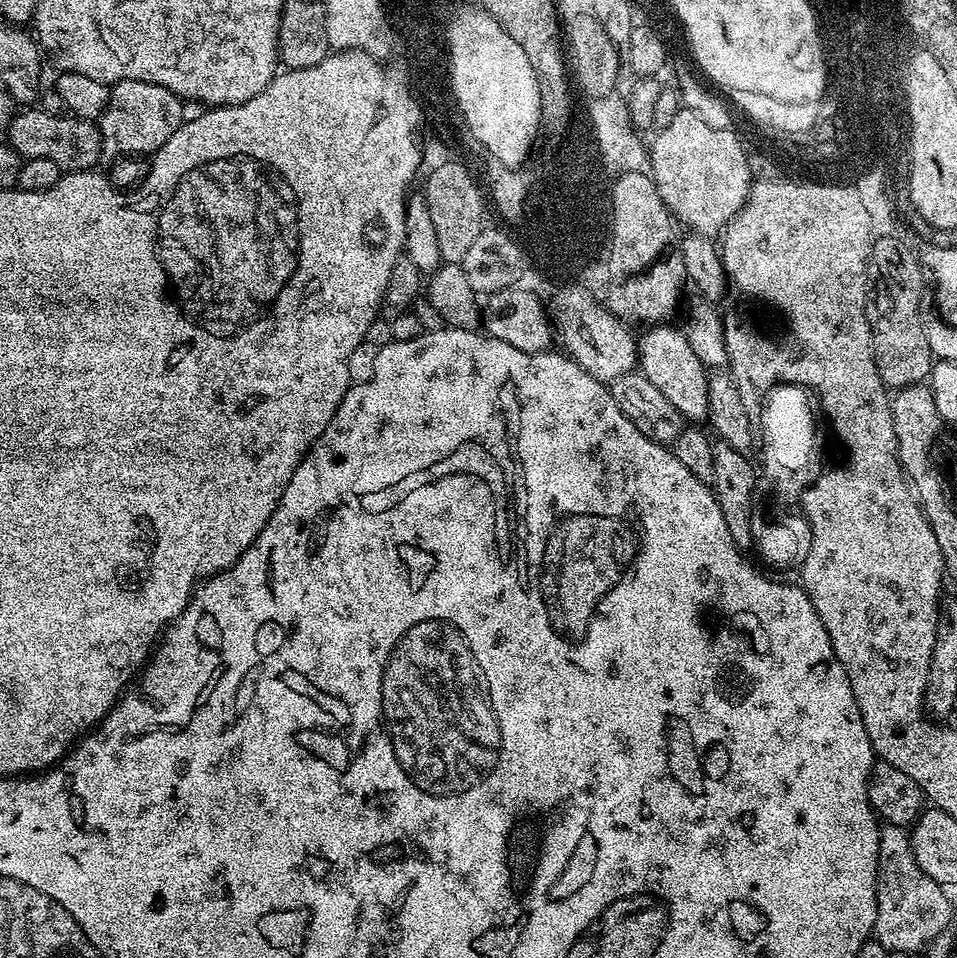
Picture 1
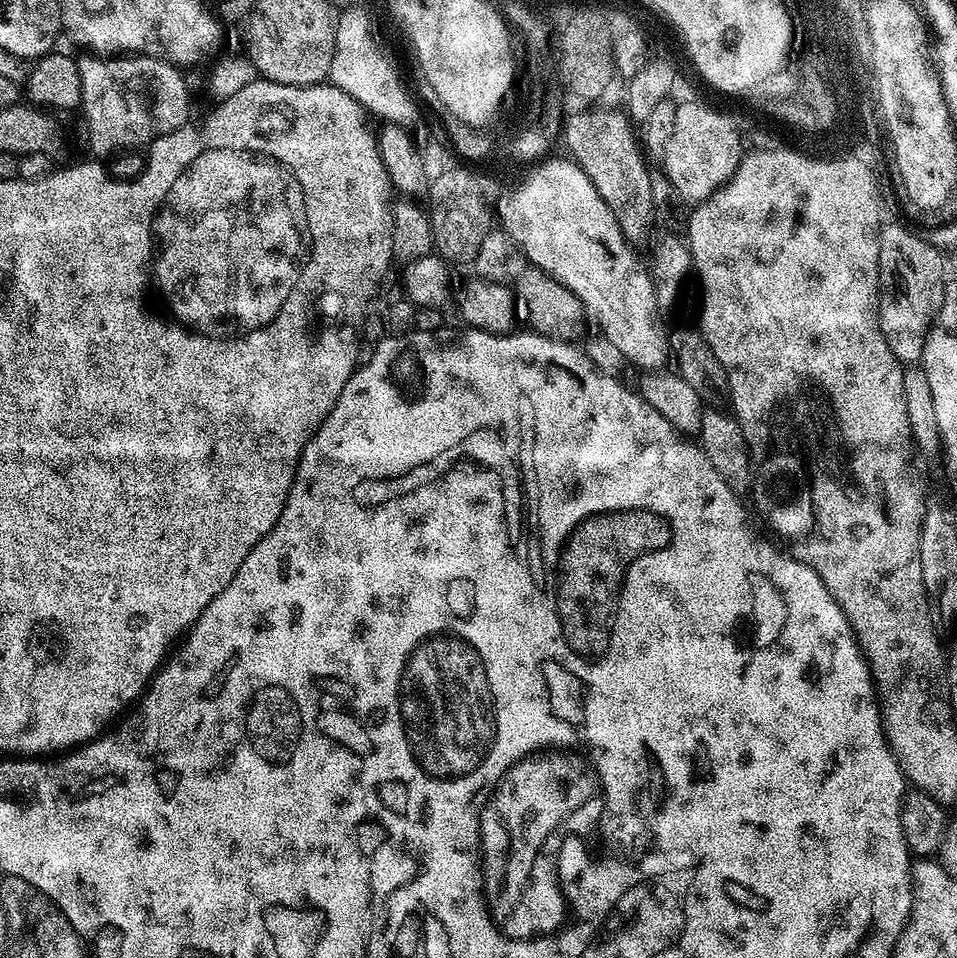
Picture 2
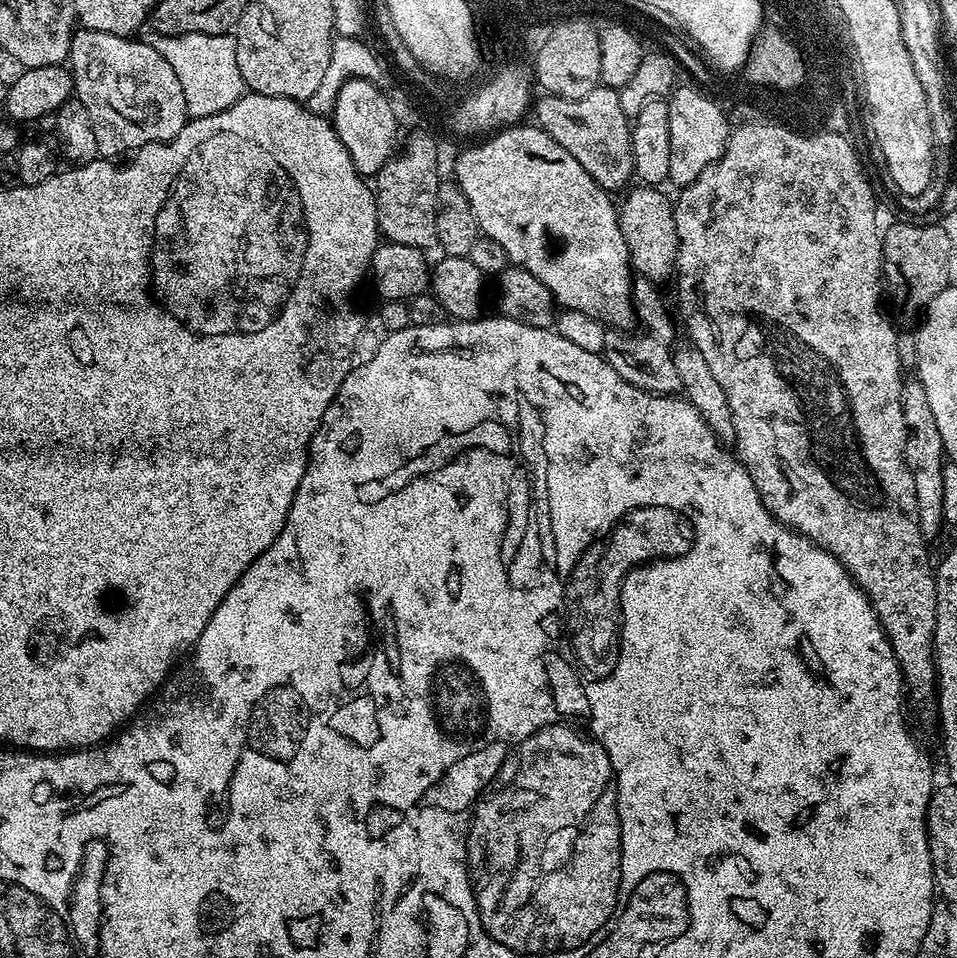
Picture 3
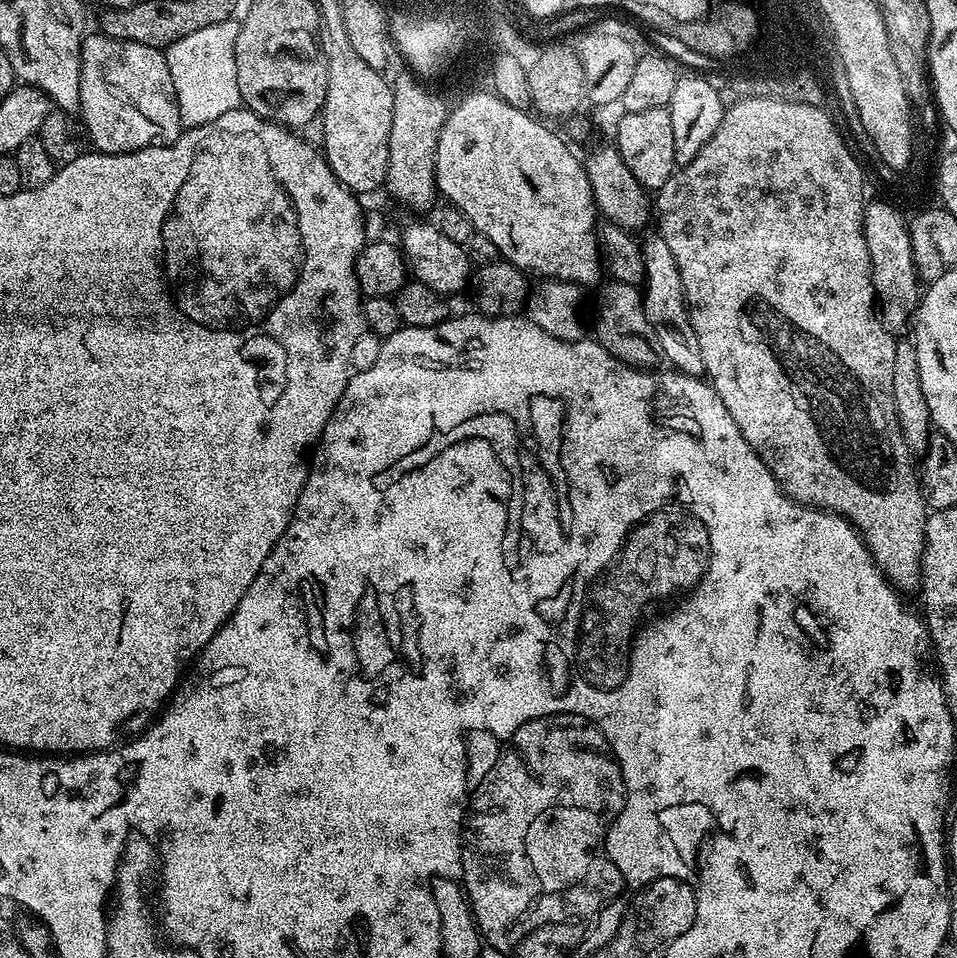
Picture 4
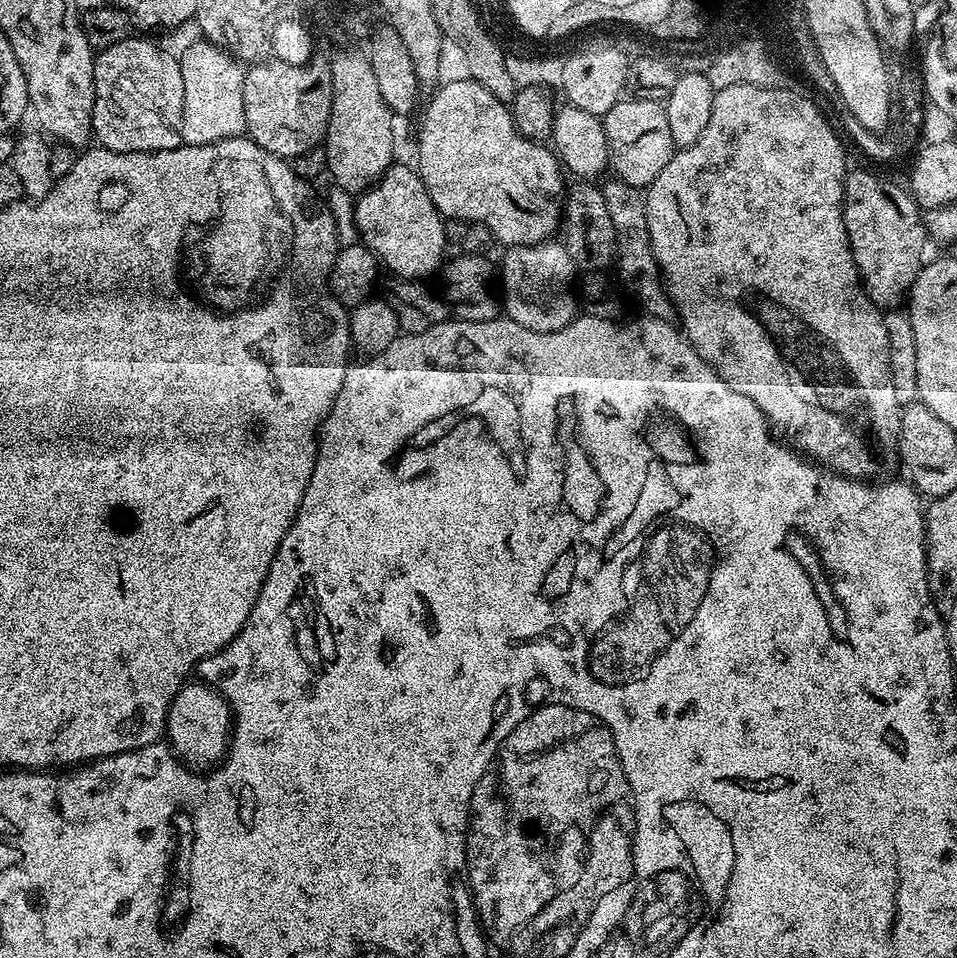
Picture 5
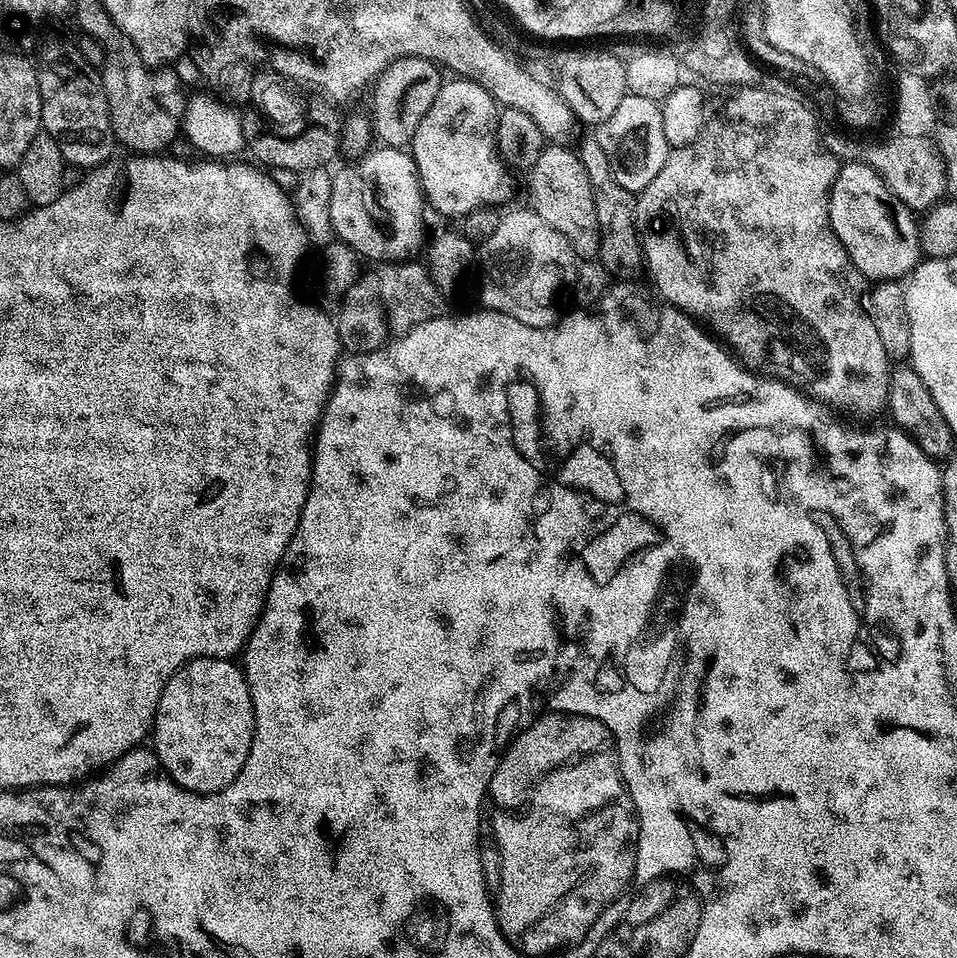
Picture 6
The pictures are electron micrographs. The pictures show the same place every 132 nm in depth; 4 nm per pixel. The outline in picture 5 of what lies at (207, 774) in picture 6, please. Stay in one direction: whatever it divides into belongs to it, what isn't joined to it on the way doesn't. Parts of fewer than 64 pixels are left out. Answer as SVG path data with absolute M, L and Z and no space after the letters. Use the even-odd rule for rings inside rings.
M185 683L168 708L166 738L174 753L189 767L210 768L227 753L231 737L232 715L227 700L211 685Z

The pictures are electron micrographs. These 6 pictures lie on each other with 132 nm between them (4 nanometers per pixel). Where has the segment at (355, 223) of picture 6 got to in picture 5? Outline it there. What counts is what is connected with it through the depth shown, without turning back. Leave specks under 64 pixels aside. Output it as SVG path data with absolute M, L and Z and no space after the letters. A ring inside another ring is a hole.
M393 163L391 169L385 172L373 187L359 193L355 201L355 219L359 239L370 245L387 271L389 268L390 271L396 272L392 274L406 280L424 280L436 271L436 275L441 271L446 260L444 251L449 251L450 245L444 233L444 220L429 198L419 171L412 169L411 172L404 164Z

